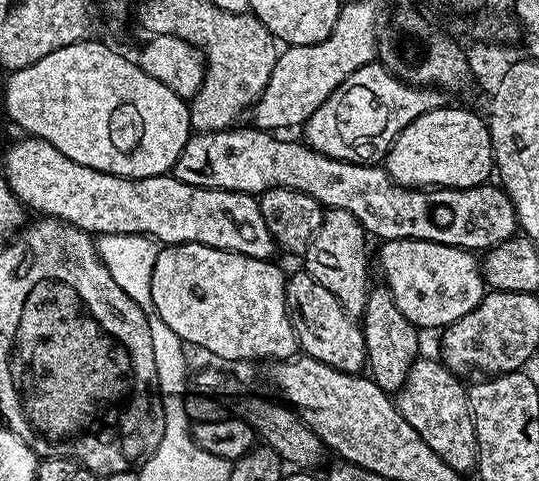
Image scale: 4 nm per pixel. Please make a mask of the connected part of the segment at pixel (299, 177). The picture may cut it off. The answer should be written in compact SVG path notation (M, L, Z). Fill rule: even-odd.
M256 127L249 129L219 129L212 133L194 132L183 147L179 159L171 170L172 176L183 183L204 189L222 189L236 193L260 195L269 189L295 189L307 193L329 209L351 211L365 228L366 234L386 241L430 241L454 245L470 251L488 251L499 243L511 239L518 232L517 212L505 190L493 183L476 185L470 189L443 189L440 187L410 187L399 185L377 163L340 161L316 153L308 145L297 141L280 141L280 136Z

